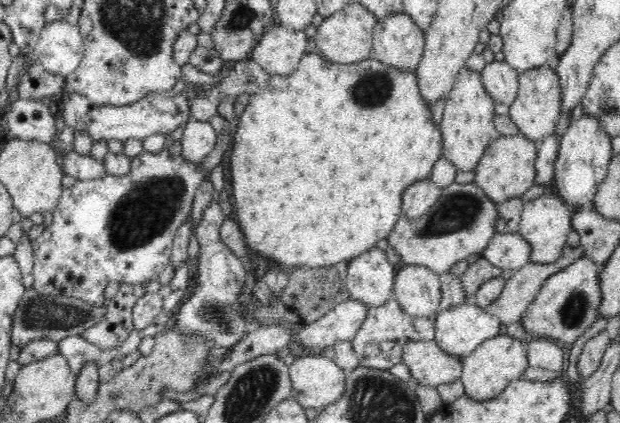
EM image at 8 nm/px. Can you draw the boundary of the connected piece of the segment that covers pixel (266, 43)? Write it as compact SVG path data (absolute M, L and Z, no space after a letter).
M271 24L253 47L252 60L270 75L291 74L306 54L307 39L304 31Z

